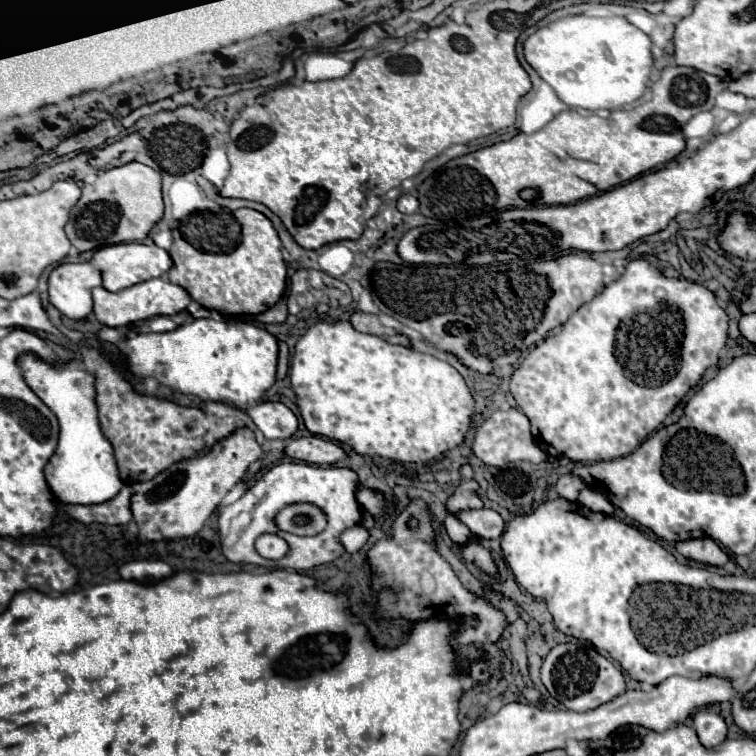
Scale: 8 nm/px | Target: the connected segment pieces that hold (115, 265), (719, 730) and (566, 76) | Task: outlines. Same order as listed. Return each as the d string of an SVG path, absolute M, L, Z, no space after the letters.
M118 243L118 245L108 245L102 247L94 253L90 261L100 273L102 273L102 287L108 291L120 291L126 287L132 287L136 283L160 277L172 267L172 259L168 251L156 247L156 245L144 245L144 243Z
M709 710L696 711L692 715L692 727L694 727L694 731L698 731L698 739L704 747L716 747L718 743L722 743L726 739L726 733L728 733L724 719Z
M566 15L524 41L524 59L568 107L618 109L638 101L652 71L652 41L624 17Z

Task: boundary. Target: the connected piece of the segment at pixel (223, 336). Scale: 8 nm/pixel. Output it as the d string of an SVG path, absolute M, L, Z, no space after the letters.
M194 319L192 323L180 325L168 333L140 333L132 339L126 339L126 359L134 375L156 377L162 385L178 389L182 393L198 395L204 401L232 401L238 409L246 411L266 439L288 439L298 429L298 417L284 403L264 403L262 393L266 387L272 387L276 379L276 359L278 343L276 337L255 324L240 320Z

